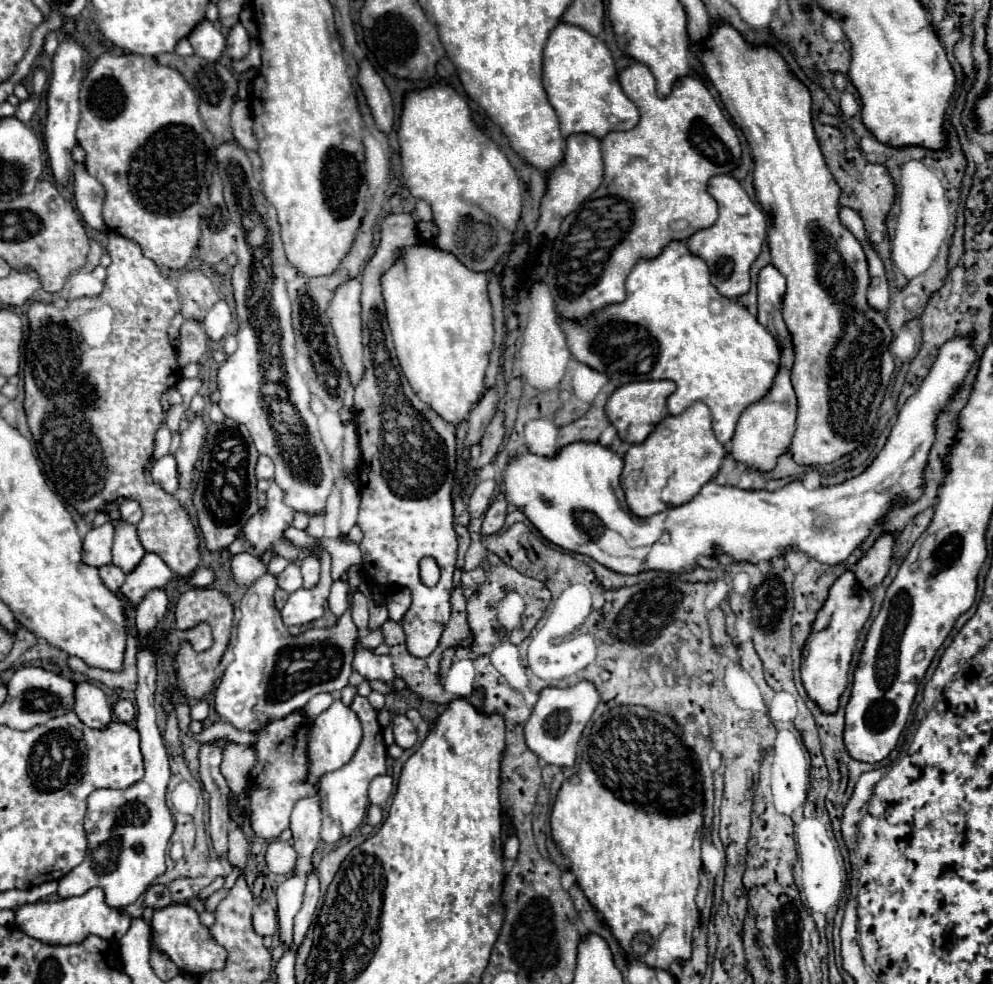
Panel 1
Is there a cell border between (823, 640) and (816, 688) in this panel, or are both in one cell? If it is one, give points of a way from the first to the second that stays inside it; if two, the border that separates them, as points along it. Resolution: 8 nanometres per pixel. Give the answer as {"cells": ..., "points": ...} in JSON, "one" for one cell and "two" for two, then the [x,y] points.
{"cells":"one","points":[[814,664],[818,685]]}

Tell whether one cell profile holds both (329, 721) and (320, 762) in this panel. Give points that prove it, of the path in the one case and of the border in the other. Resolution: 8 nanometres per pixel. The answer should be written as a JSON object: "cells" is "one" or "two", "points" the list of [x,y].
{"cells":"one","points":[[334,755]]}

